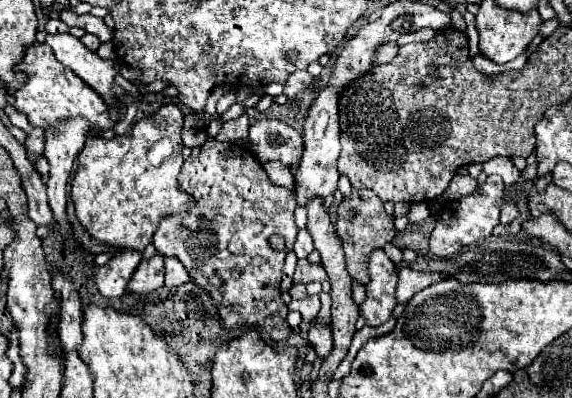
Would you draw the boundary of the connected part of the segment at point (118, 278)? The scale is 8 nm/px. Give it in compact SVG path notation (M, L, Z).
M134 250L120 252L118 256L110 258L104 266L98 266L94 270L94 282L98 292L104 298L120 298L126 292L126 284L140 264L142 254L136 254Z

